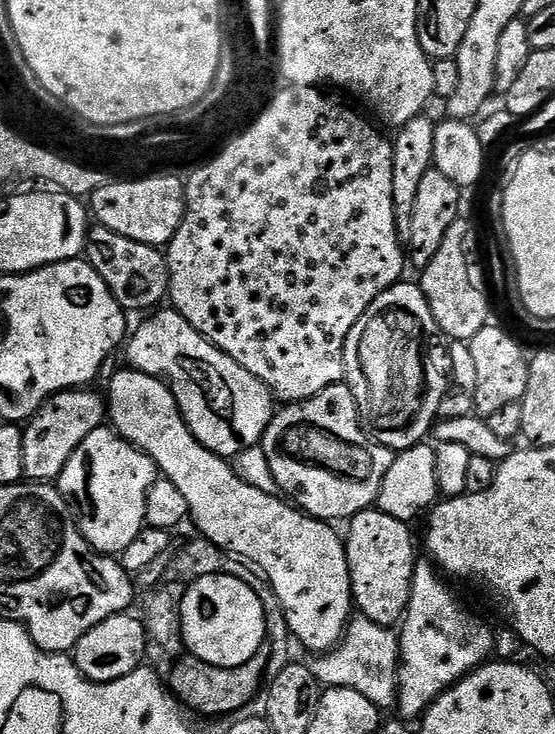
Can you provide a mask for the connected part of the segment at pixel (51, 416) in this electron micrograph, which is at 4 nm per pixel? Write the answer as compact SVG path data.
M87 387L70 388L60 392L37 410L32 419L23 425L22 462L24 475L32 482L59 481L70 454L82 446L82 438L98 430L106 420L106 400L96 392L88 392Z

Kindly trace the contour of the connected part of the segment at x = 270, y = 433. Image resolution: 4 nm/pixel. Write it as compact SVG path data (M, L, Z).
M344 382L326 386L326 390L314 394L314 398L309 400L281 407L264 431L262 447L266 462L270 462L277 489L301 512L325 522L347 522L359 512L369 511L376 504L386 470L390 470L394 459L391 448L382 446L364 431L354 394Z

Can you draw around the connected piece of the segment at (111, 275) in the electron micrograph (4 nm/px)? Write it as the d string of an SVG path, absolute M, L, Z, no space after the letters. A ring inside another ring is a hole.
M92 226L88 229L84 256L90 267L102 278L102 282L106 282L110 294L120 303L125 313L147 313L160 306L155 304L165 303L168 295L168 262L161 249L134 242L134 238L122 238L122 234L114 234L114 230Z

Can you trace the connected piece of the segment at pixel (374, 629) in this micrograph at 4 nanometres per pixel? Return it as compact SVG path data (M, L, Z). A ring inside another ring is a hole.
M353 618L344 629L340 643L330 652L311 657L314 678L324 688L358 690L381 710L396 708L396 675L400 669L400 637L392 628L383 628L363 618Z

